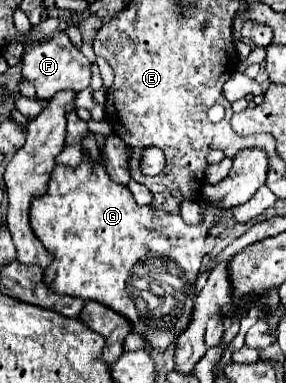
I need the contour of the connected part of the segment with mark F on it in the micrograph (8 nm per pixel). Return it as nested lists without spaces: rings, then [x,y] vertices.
[[[57,31],[55,37],[43,41],[43,45],[35,45],[23,55],[23,77],[35,85],[39,99],[51,99],[61,89],[81,91],[90,86],[91,63],[79,53],[79,49],[69,41],[63,31]]]

